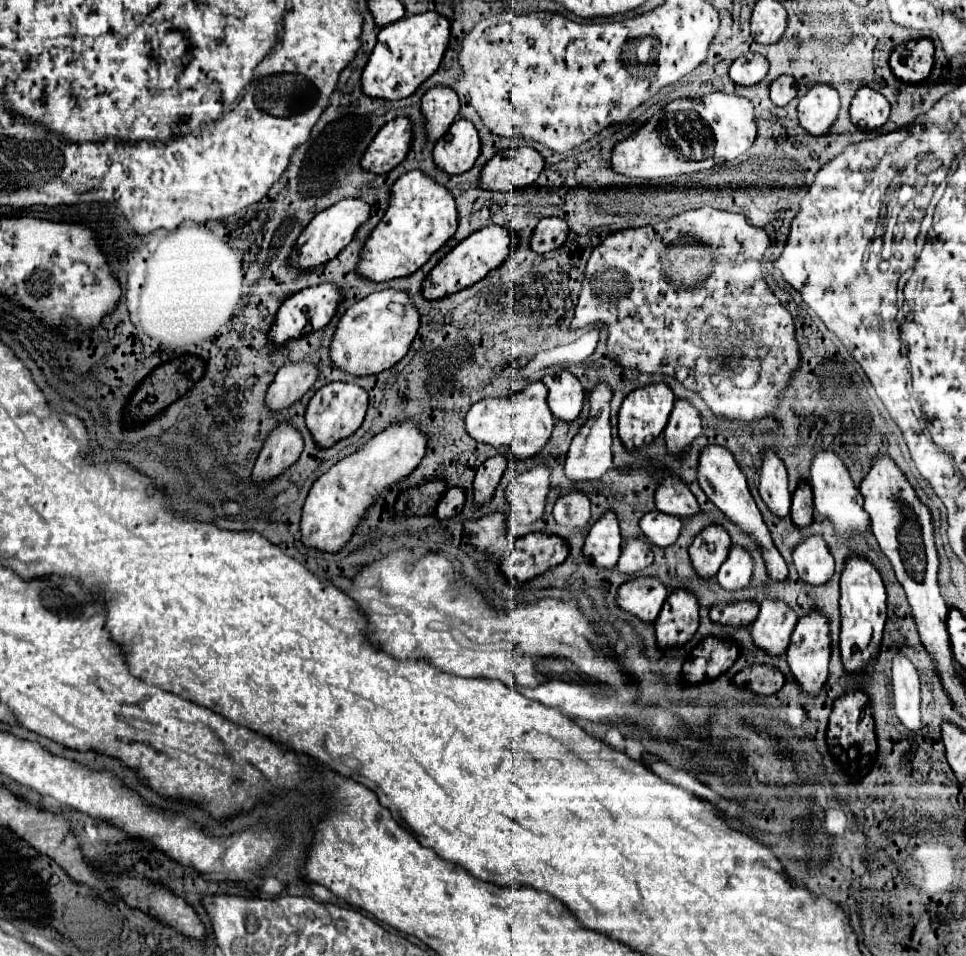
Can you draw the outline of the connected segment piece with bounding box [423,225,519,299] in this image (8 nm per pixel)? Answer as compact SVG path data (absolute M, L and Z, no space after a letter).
M499 225L483 227L481 231L473 233L465 241L461 241L453 251L449 251L445 255L445 259L441 259L441 263L437 263L437 267L429 273L429 279L423 285L425 299L443 299L451 293L471 287L471 283L481 281L489 271L497 269L511 255L511 251L517 245L519 245L519 239L515 235L511 235L505 227L499 227Z

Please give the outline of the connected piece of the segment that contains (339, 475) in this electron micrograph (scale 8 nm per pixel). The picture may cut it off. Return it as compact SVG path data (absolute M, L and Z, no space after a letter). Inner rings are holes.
M413 419L399 421L375 435L367 445L321 475L303 505L301 513L301 543L317 551L339 553L345 543L355 535L357 525L365 513L377 503L383 491L403 481L425 455L425 435Z

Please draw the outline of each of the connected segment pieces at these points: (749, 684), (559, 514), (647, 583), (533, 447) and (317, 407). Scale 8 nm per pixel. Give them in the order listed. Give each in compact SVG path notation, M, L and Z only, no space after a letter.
M749 665L743 671L739 671L731 683L733 685L745 685L755 695L775 695L783 687L783 675L777 667L769 665Z
M571 491L563 497L559 497L553 507L553 517L561 525L571 525L571 527L583 529L591 519L589 497L581 491Z
M639 577L619 587L617 607L639 617L645 623L653 623L665 599L667 599L667 591L663 583L659 583L653 577Z
M529 383L527 389L519 393L515 399L495 397L475 403L469 409L465 423L473 439L493 447L507 447L515 459L527 461L537 457L541 449L547 445L547 441L551 439L555 419L547 407L547 387L543 383Z
M329 383L321 387L309 401L307 413L305 413L305 425L311 431L315 445L321 449L327 449L327 447L333 447L337 441L353 435L363 423L367 403L369 403L367 393L353 383Z

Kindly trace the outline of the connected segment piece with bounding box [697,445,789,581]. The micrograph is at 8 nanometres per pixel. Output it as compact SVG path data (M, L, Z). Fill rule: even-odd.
M709 445L703 449L701 453L701 459L699 459L699 485L701 489L705 491L705 495L735 523L741 527L741 533L743 535L749 535L753 539L753 543L761 549L763 553L763 561L765 561L765 569L769 573L769 577L773 581L785 581L789 571L787 571L787 563L785 559L781 557L781 553L775 549L773 545L773 539L769 535L769 529L767 525L763 523L763 517L749 493L749 487L747 487L747 481L745 481L745 475L743 471L737 467L733 455L725 449L725 447L719 447L719 445Z

